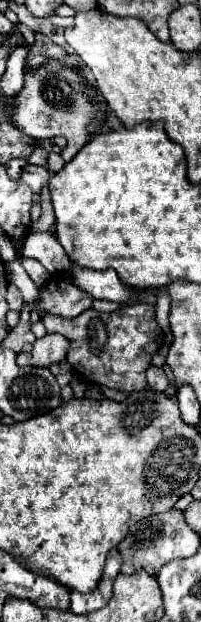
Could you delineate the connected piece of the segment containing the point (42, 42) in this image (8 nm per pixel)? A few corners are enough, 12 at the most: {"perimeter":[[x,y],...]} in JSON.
{"perimeter":[[34,33],[26,67],[36,71],[46,59],[62,65],[84,69],[76,55],[68,55],[64,47],[50,41],[44,33]]}

